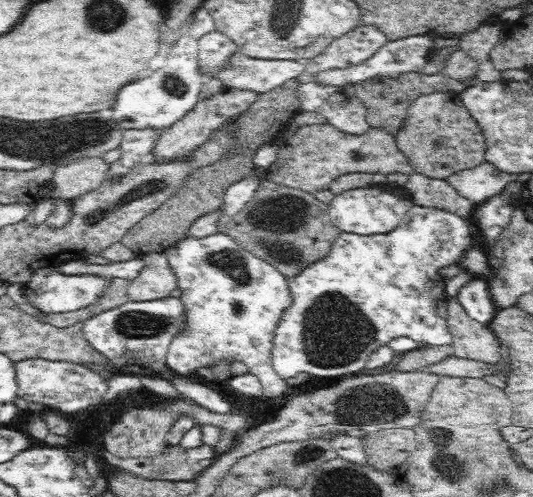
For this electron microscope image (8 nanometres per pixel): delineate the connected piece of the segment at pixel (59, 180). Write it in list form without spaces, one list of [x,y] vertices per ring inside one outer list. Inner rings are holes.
[[[83,157],[53,166],[48,193],[56,199],[70,200],[91,192],[108,179],[109,166],[103,157]]]

